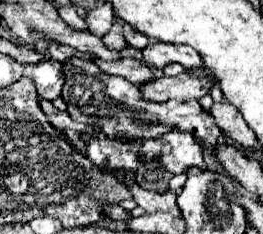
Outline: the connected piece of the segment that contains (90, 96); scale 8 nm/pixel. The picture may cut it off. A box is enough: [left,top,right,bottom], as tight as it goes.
[63,57,221,147]

